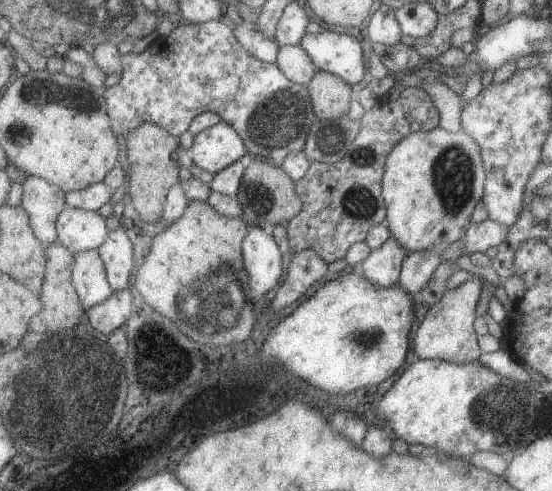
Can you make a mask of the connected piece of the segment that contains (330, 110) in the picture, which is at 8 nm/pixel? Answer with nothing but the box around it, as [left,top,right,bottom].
[309,70,356,121]

